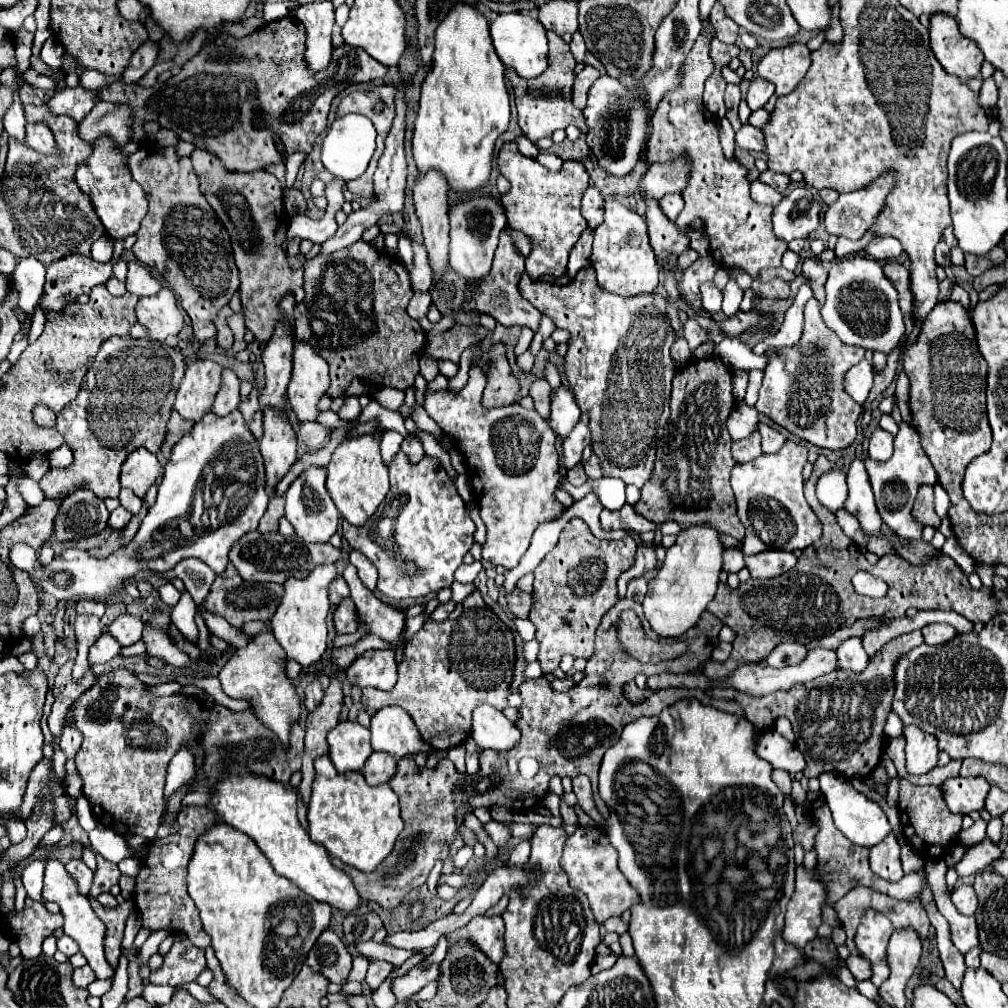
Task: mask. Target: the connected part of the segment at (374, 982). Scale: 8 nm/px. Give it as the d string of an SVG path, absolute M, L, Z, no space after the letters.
M368 958L368 962L370 962L370 966L368 966L368 974L366 974L366 984L370 990L376 990L390 974L392 964L388 964L384 960L374 960L374 958Z

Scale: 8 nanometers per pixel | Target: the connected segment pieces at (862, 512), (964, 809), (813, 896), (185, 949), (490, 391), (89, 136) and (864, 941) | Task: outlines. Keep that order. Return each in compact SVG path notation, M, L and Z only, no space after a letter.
M856 458L850 464L846 478L848 478L848 488L850 488L846 510L856 514L856 518L860 520L860 526L866 534L872 534L872 536L880 534L882 520L878 516L872 486L870 486L864 462L860 458Z
M962 776L946 780L942 786L942 794L950 812L958 812L958 814L980 812L984 808L988 790L990 790L990 784L986 780L962 778Z
M798 866L796 890L788 902L782 938L802 950L810 940L816 938L816 930L822 924L820 908L824 904L826 890L818 880L814 880L814 870L806 872L802 866Z
M176 940L158 970L150 972L152 984L184 984L194 982L196 976L206 968L202 948L194 948L188 940Z
M496 344L490 350L492 366L488 372L488 384L484 390L484 408L496 408L496 406L508 406L514 402L518 392L518 380L512 376L510 366L504 356L504 344Z
M98 102L92 112L78 124L78 136L82 140L92 142L100 134L112 134L116 142L126 144L130 142L130 124L132 124L134 112L126 108L126 104L110 104L110 102Z
M868 908L864 912L864 916L858 924L856 936L854 936L854 944L856 944L858 954L872 964L872 978L870 980L876 986L880 986L890 976L886 946L888 946L892 932L894 932L892 922L884 914Z

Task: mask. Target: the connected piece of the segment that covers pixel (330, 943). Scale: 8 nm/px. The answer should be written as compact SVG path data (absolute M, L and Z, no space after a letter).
M326 928L308 952L306 964L324 974L330 982L344 984L352 968L352 954L340 936Z

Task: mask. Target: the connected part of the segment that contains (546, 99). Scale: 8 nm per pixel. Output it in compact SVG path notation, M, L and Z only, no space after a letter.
M546 30L546 34L548 34L548 68L546 68L546 72L542 72L542 76L536 76L534 80L524 80L524 78L516 76L510 68L506 70L506 76L514 88L518 124L520 124L524 136L532 142L538 142L544 136L552 136L554 130L566 128L568 124L576 124L576 126L580 126L582 132L588 132L582 112L572 104L572 84L576 78L576 72L574 72L576 60L564 40L558 40L558 36L550 30Z

